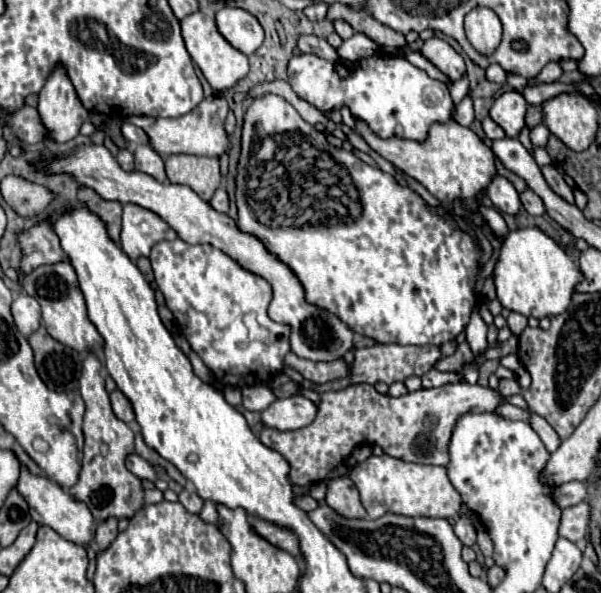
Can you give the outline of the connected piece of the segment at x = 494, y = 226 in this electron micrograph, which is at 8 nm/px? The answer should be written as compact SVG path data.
M481 207L481 215L485 217L485 221L487 221L487 225L491 227L491 231L495 231L497 233L497 237L499 237L499 241L507 235L507 223L505 223L505 219L501 217L501 213L495 209L495 207L491 207L491 209L487 209L487 207Z

